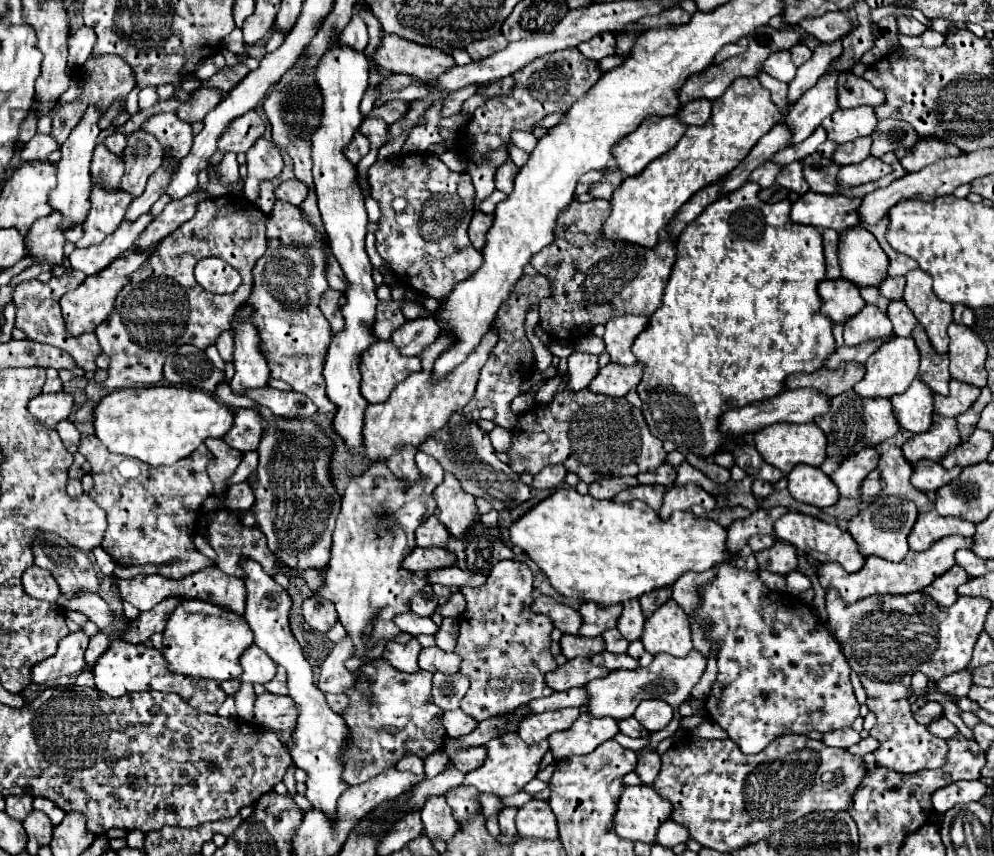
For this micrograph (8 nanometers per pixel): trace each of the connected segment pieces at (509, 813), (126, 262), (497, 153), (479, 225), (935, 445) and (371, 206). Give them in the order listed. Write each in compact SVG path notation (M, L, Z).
M504 808L498 816L498 822L500 822L500 832L502 834L508 834L508 836L516 836L516 824L514 824L514 818L516 818L516 808Z
M128 250L124 252L124 256L116 258L104 272L100 274L94 274L94 276L88 276L84 280L84 284L80 284L76 290L68 292L62 296L62 316L64 316L64 322L66 322L66 330L70 336L78 338L86 332L94 332L98 324L102 324L108 314L112 312L114 308L114 298L118 294L118 290L122 290L122 286L128 284L128 276L138 270L150 256L152 252L136 252L136 250Z
M494 150L494 154L490 154L490 158L486 158L486 162L468 164L466 172L472 176L472 182L476 188L476 206L492 192L494 170L498 170L498 166L502 166L502 162L506 162L506 160L508 160L508 150Z
M480 210L474 212L474 218L470 220L470 226L468 226L468 236L470 236L470 242L476 250L482 250L484 248L484 242L486 242L486 232L490 230L490 224L492 224L494 216L492 214L484 214Z
M934 414L934 422L926 434L914 434L904 442L902 452L910 464L918 460L942 460L942 456L954 450L960 444L960 436L956 430L956 418L942 418Z
M367 194L365 197L365 207L369 222L378 222L381 216L380 208L370 194Z

